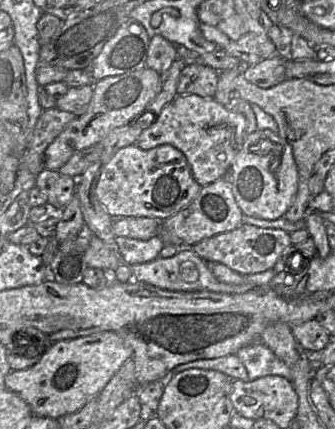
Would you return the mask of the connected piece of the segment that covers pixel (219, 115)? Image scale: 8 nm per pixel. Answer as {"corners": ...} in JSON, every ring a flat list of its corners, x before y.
{"corners":[[178,95,162,109,152,125,140,134,134,144,143,150,163,144,174,146,185,155,195,181,203,187,227,176,243,144,245,128,245,117,227,110,213,96]]}

